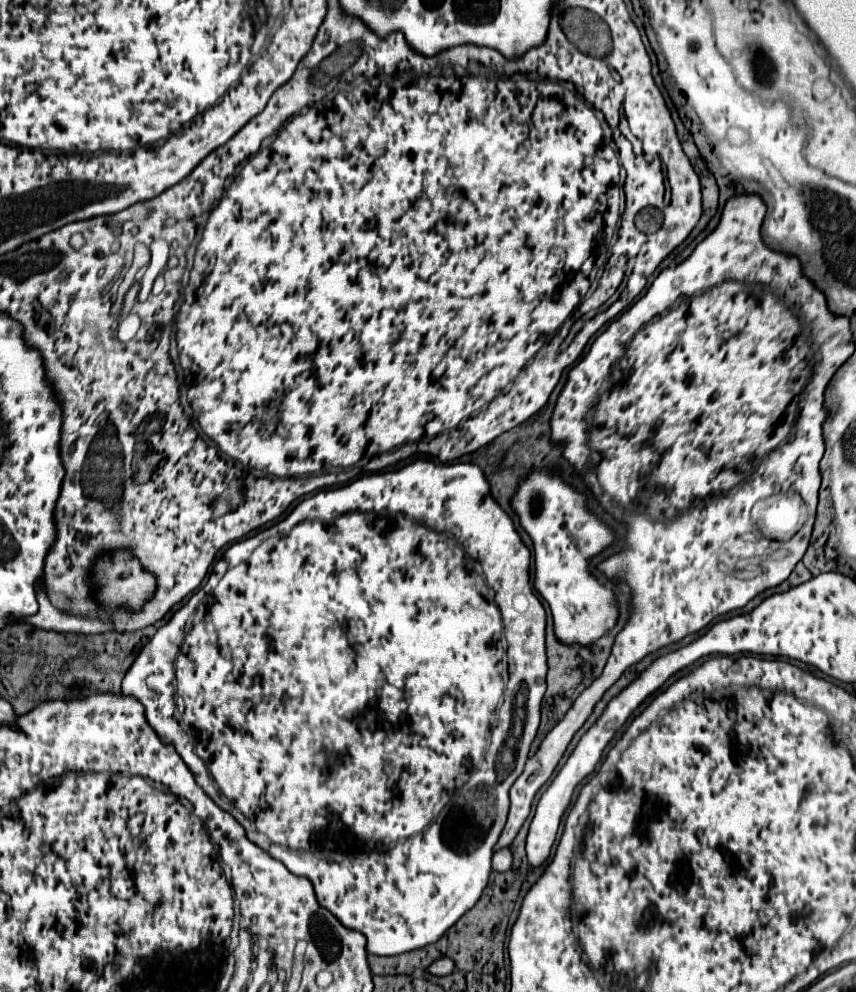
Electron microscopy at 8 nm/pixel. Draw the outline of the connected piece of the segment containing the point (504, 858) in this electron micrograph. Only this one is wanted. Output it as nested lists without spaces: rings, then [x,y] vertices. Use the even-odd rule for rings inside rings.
[[[508,848],[496,850],[494,858],[492,858],[492,870],[494,872],[506,872],[512,866],[512,854]]]

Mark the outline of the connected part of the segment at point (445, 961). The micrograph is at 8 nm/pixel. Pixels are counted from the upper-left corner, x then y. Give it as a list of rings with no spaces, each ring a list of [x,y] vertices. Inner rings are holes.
[[[440,958],[440,960],[432,962],[426,972],[428,972],[428,974],[434,974],[434,976],[446,976],[446,974],[450,974],[452,970],[454,970],[454,962],[450,962],[450,958]]]

